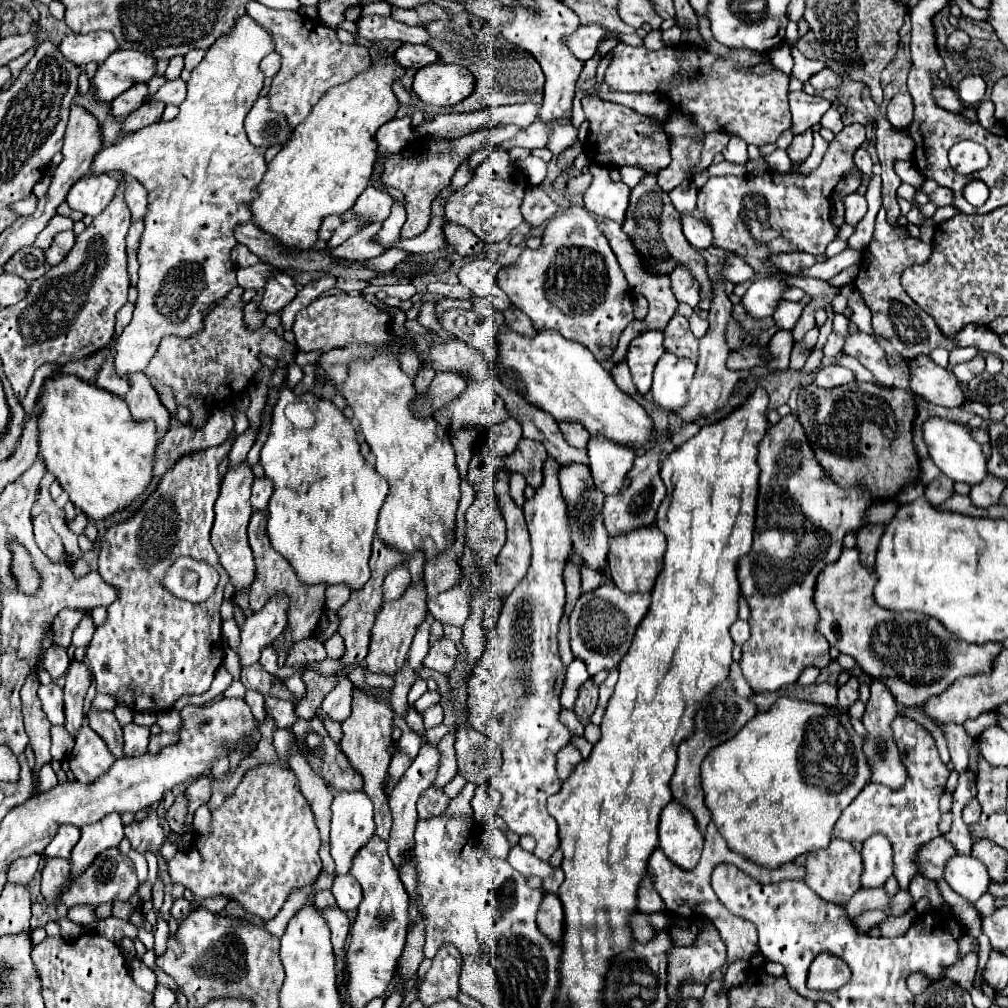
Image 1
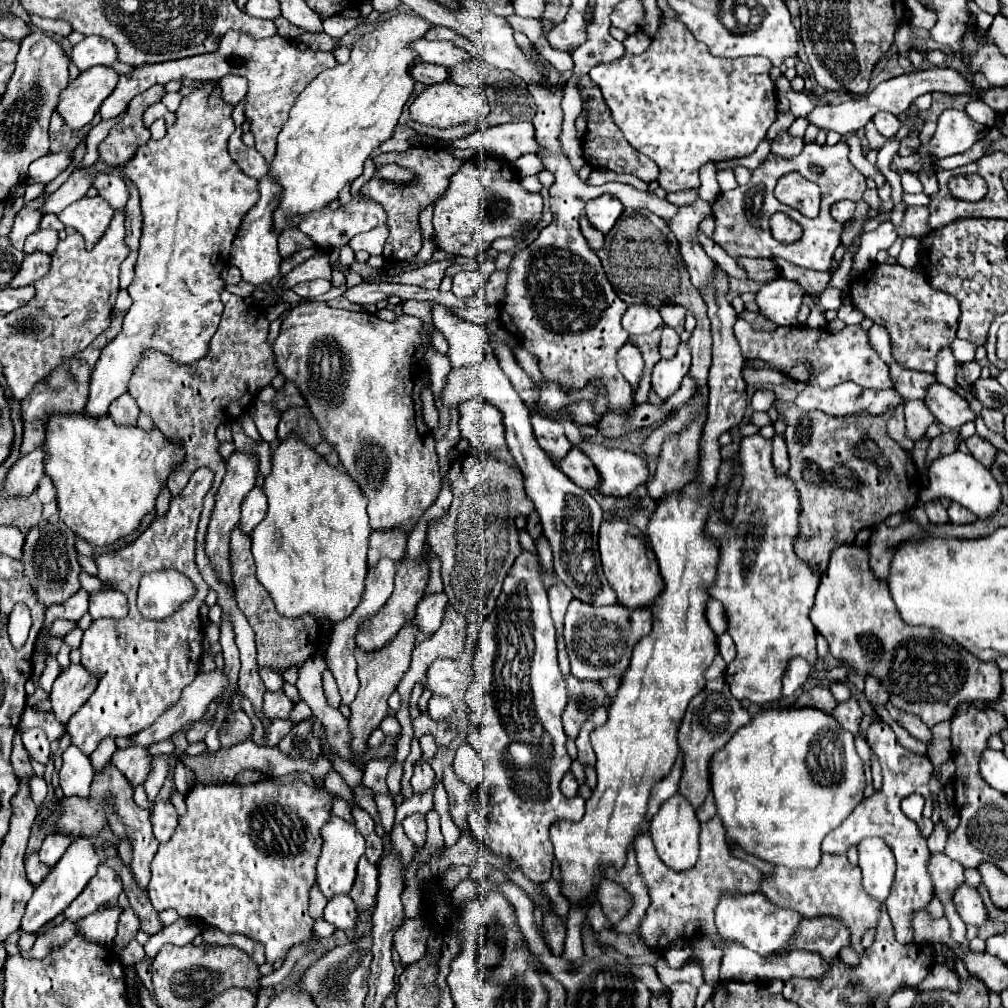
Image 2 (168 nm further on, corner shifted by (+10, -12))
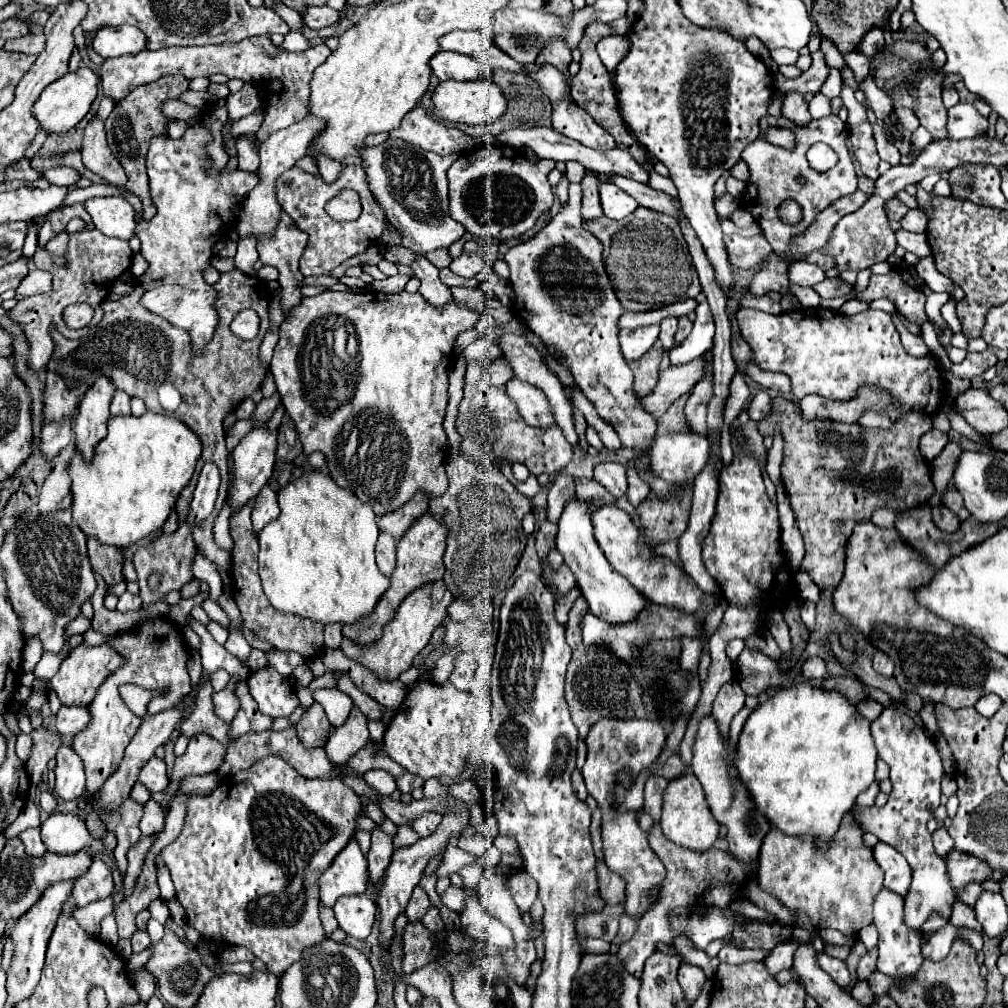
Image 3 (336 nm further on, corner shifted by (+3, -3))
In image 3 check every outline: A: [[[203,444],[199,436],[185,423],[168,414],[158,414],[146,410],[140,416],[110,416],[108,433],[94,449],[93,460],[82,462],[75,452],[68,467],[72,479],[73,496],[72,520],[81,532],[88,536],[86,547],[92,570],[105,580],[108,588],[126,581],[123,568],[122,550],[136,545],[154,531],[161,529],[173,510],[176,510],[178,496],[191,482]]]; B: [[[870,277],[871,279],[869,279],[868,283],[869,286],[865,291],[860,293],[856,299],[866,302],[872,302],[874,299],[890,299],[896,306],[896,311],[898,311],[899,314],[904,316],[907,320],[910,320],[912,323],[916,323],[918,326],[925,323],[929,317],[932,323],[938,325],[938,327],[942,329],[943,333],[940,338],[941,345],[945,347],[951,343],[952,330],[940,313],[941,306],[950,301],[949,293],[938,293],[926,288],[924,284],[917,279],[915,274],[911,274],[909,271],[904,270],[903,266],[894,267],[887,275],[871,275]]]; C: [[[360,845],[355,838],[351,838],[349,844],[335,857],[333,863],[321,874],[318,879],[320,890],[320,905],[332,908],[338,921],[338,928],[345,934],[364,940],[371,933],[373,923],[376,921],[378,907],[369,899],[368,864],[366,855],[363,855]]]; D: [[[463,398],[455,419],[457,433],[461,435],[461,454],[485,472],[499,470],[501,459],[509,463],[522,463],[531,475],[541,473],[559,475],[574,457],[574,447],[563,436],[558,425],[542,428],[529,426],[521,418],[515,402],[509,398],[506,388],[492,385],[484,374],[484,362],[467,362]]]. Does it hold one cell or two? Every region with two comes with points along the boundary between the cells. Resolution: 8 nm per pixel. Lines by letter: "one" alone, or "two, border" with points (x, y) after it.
A: two, border (88, 536), (95, 537), (102, 543), (116, 546), (121, 550)
B: two, border (925, 287), (923, 289), (925, 296), (924, 310), (927, 317)
C: two, border (367, 893), (342, 895), (332, 907)
D: one

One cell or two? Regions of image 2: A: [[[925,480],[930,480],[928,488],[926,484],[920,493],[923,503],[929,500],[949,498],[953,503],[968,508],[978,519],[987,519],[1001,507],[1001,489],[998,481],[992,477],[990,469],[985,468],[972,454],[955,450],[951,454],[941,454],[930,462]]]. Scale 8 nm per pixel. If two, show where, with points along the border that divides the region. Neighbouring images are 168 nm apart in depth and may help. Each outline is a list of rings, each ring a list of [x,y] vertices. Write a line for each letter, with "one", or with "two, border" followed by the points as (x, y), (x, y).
A: one

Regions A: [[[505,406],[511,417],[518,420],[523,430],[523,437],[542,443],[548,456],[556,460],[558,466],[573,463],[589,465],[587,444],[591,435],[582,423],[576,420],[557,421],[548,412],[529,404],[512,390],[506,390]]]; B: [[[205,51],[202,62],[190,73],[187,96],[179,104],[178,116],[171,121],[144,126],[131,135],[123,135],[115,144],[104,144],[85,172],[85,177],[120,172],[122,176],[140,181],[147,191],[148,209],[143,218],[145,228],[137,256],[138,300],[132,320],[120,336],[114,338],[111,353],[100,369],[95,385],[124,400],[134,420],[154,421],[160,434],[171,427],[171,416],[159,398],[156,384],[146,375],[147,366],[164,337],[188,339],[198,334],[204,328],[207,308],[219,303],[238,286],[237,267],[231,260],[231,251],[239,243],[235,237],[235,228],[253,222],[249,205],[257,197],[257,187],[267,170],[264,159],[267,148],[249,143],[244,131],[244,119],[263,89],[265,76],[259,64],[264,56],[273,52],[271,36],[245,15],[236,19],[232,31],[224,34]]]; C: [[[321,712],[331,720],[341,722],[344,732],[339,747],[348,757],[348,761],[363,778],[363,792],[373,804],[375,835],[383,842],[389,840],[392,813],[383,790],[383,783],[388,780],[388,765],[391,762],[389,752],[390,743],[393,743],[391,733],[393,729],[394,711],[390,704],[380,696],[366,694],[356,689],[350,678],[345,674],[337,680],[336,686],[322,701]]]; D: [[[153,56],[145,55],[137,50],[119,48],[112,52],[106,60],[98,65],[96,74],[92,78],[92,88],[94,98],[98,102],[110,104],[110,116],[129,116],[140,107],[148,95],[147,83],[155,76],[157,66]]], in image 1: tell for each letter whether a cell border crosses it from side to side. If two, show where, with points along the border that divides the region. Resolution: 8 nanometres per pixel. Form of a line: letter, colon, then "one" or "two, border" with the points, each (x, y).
A: two, border (558, 421), (557, 426), (563, 437), (575, 447), (586, 449)
B: two, border (113, 344), (112, 368), (117, 375), (124, 376), (136, 371), (145, 372)
C: two, border (355, 688), (352, 691), (350, 700), (349, 716), (341, 723)
D: two, border (146, 83), (144, 81), (134, 83), (117, 95), (110, 104)

